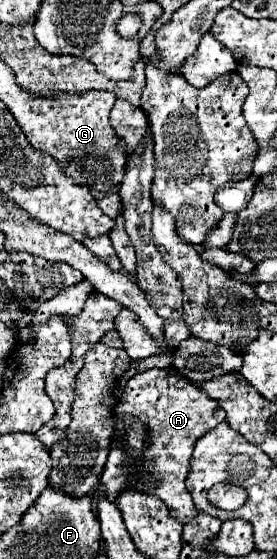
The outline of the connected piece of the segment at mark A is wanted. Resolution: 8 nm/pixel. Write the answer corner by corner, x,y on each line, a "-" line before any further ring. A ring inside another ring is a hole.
167,367
167,369
149,369
131,377
119,399
117,411
135,415
147,425
151,435
149,447
145,451
145,461
127,469
125,467
129,463
125,461
127,455
121,449
121,445
115,441
109,451
101,481
93,491
95,497
105,497
109,501
115,501
117,493
123,491
129,483
129,487
133,489
159,497
173,511
173,515
179,517
181,523
187,523
191,519
191,501
187,497
185,477
189,473
191,451
195,447
195,441
203,437
203,433
207,433
209,429
213,429
225,419
223,409
215,399
203,393
201,387
187,381
177,369

